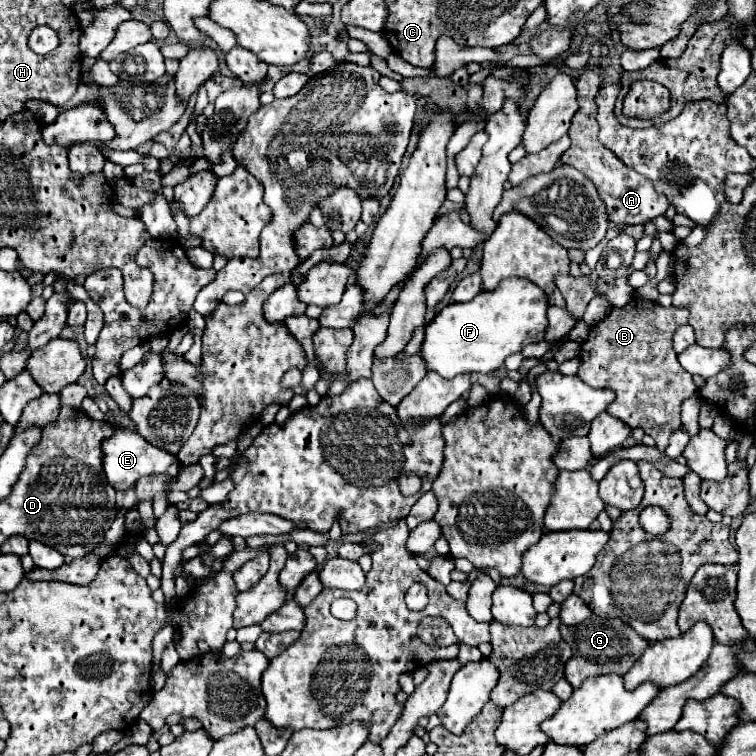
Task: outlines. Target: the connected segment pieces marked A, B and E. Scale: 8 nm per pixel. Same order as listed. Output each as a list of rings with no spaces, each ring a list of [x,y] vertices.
[[[585,69],[579,79],[577,79],[577,91],[579,91],[579,111],[573,117],[571,129],[569,129],[569,137],[571,137],[571,147],[563,153],[561,163],[571,165],[579,171],[583,171],[599,189],[599,195],[603,199],[603,203],[607,205],[609,211],[609,219],[611,223],[625,223],[625,225],[645,225],[647,221],[653,221],[655,217],[663,215],[669,207],[667,197],[659,195],[653,187],[653,183],[639,175],[637,171],[625,167],[619,159],[615,159],[615,155],[603,147],[603,143],[599,143],[599,125],[597,125],[597,107],[595,107],[595,95],[601,87],[601,77],[597,73],[597,69]]]
[[[641,297],[629,301],[621,309],[611,309],[609,315],[591,327],[589,339],[581,345],[579,377],[591,387],[615,391],[615,401],[607,413],[627,423],[631,429],[641,427],[665,451],[669,435],[681,423],[681,403],[697,393],[693,375],[681,367],[671,345],[677,327],[687,323],[687,309],[661,307],[655,301]]]
[[[115,427],[113,437],[103,441],[103,471],[105,471],[107,481],[111,483],[111,487],[115,491],[135,489],[135,483],[141,477],[147,477],[147,475],[169,475],[169,477],[175,477],[179,473],[179,469],[181,469],[181,465],[179,465],[175,455],[171,455],[171,453],[159,449],[159,447],[153,447],[139,433],[133,433],[129,429]]]

